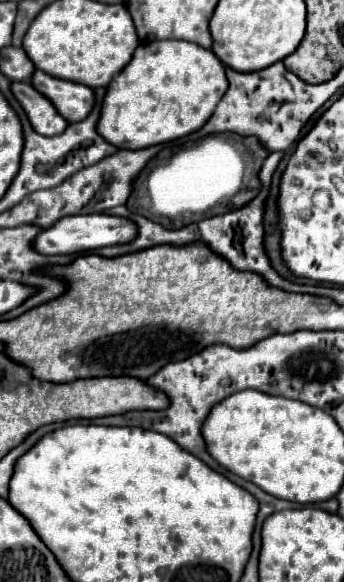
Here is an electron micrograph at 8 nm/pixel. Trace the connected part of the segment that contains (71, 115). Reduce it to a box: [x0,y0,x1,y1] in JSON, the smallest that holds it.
[29,71,95,123]

